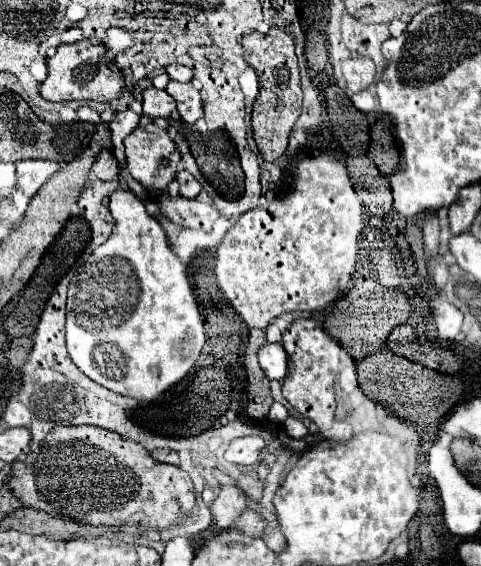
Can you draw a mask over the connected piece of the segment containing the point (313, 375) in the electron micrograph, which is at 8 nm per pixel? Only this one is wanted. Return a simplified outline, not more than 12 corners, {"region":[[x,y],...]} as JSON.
{"region":[[313,319],[283,333],[283,397],[327,439],[343,347]]}

